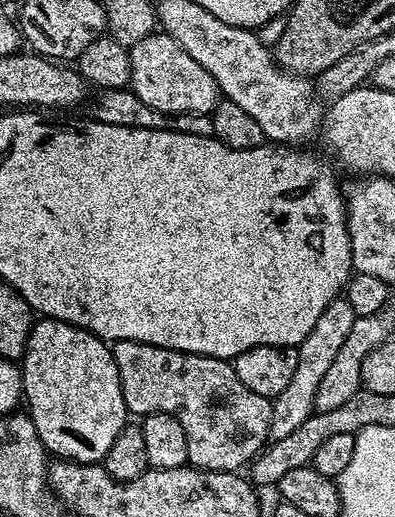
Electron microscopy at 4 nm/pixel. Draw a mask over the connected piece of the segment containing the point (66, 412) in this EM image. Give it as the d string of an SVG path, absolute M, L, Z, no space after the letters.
M42 317L30 328L20 368L24 405L47 454L85 465L105 462L108 447L128 424L113 348L86 329Z

